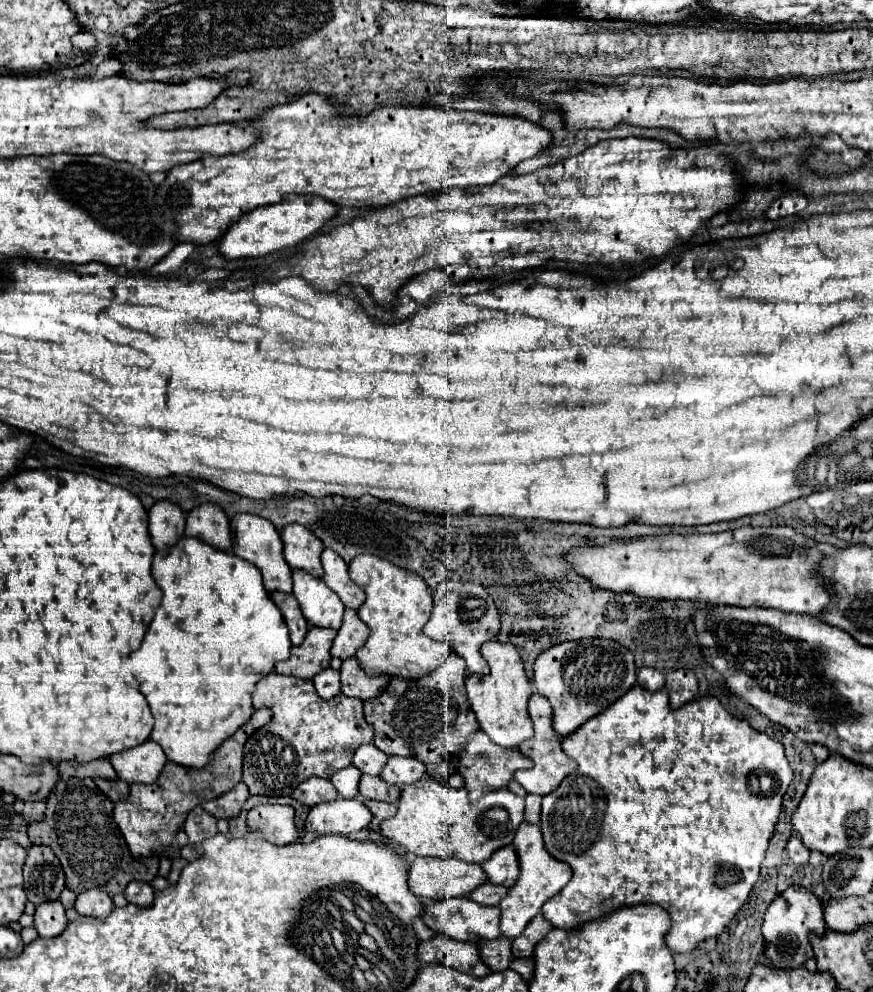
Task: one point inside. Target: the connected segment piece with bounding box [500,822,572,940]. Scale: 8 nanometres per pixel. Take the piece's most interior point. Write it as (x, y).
(541, 876)

